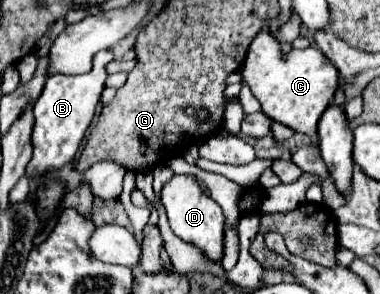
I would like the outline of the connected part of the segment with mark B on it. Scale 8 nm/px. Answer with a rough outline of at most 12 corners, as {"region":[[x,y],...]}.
{"region":[[113,51],[47,79],[33,109],[29,177],[75,157]]}

